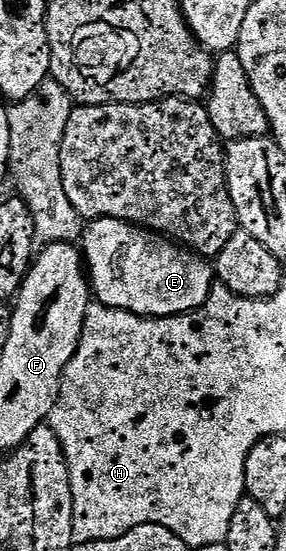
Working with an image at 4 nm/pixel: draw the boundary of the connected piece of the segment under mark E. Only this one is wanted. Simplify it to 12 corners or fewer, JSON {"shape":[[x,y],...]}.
{"shape":[[105,218],[80,250],[97,305],[190,314],[215,267],[161,234]]}

